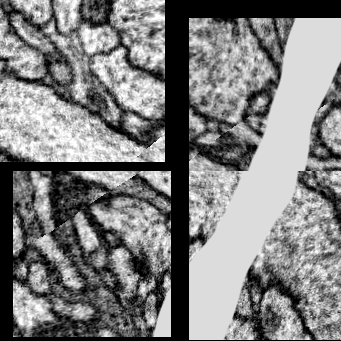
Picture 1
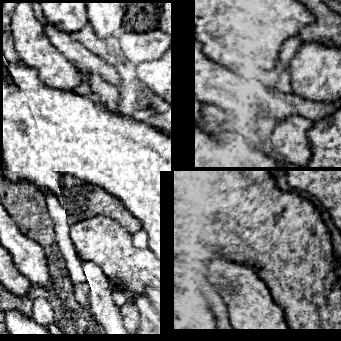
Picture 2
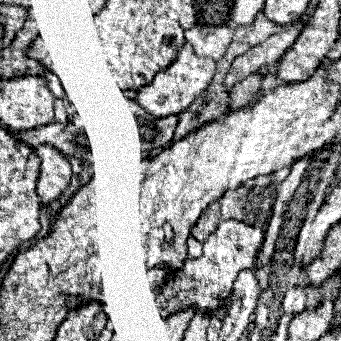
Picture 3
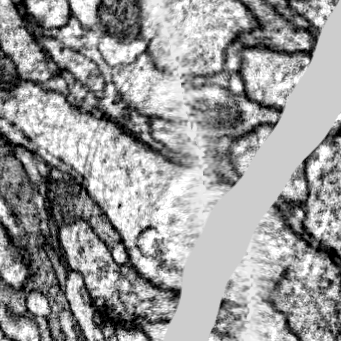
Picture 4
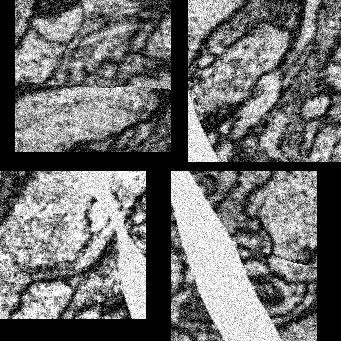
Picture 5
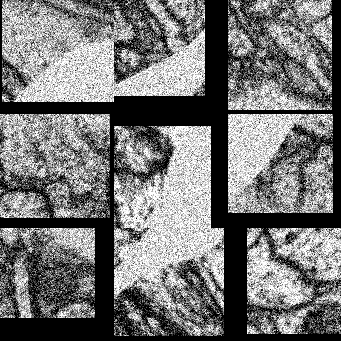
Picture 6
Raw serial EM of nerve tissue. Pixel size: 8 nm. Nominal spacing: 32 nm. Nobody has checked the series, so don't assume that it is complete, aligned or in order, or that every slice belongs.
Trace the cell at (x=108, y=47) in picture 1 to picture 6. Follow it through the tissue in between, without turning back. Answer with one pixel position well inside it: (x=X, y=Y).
(x=310, y=7)

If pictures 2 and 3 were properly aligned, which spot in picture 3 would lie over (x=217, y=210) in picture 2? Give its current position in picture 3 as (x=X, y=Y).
(x=92, y=244)

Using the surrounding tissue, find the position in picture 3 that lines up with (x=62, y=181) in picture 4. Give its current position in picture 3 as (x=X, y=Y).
(x=258, y=184)

